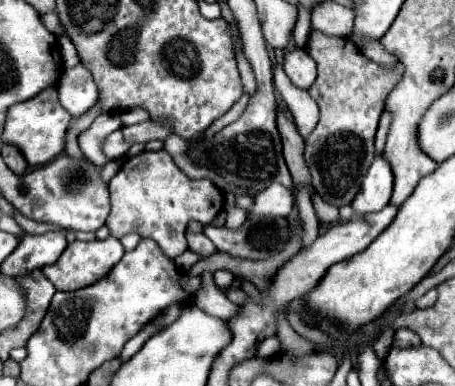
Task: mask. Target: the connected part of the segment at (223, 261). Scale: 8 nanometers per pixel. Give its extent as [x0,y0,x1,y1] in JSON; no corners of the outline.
[190,236,302,292]

